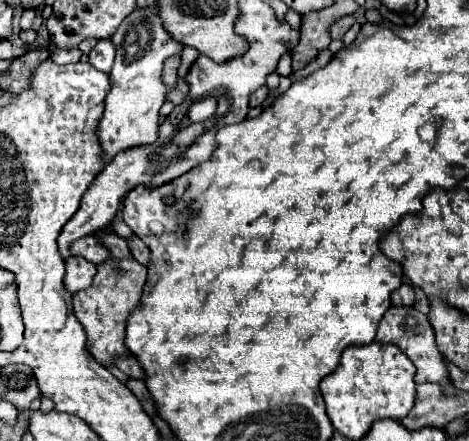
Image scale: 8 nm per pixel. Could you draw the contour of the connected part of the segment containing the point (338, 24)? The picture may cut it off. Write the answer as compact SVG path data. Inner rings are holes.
M342 16L340 20L336 20L332 26L328 26L328 32L332 36L332 40L342 40L342 36L346 34L346 30L354 24L354 16Z

